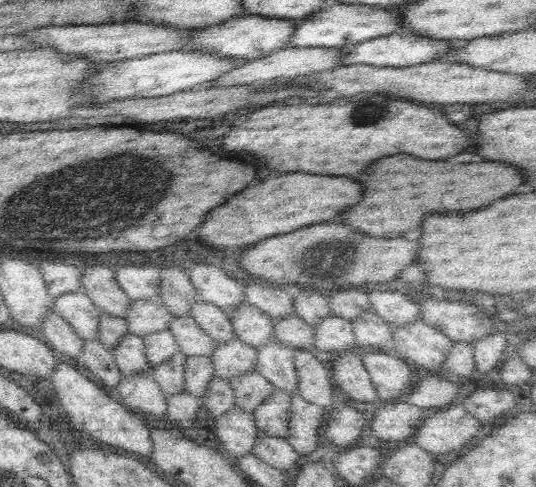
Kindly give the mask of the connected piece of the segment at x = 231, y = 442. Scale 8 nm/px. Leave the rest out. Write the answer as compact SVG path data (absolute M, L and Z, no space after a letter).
M238 405L233 407L212 422L216 427L216 436L228 454L239 459L246 453L251 453L259 430L253 414L244 411L244 408L239 408Z

